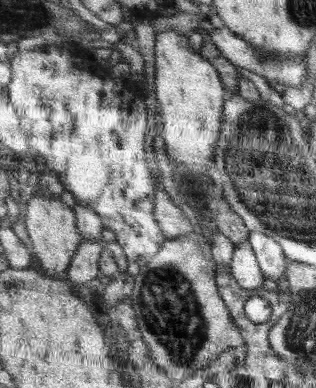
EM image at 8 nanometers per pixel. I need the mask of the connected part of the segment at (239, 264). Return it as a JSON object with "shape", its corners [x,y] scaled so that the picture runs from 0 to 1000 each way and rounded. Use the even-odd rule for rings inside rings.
{"shape":[[[794,619],[766,624],[766,631],[750,637],[734,686],[737,706],[766,740],[807,747],[835,729],[839,704]]]}

